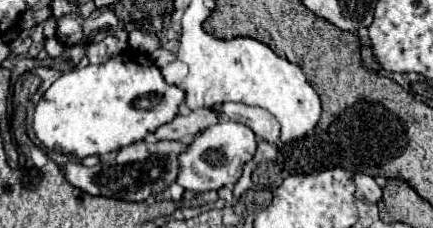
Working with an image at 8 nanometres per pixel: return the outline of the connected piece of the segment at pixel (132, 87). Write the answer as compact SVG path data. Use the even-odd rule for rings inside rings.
M127 49L107 63L63 73L37 103L33 131L47 149L67 157L103 155L133 145L157 127L173 121L183 99L183 89L169 85L147 55Z

